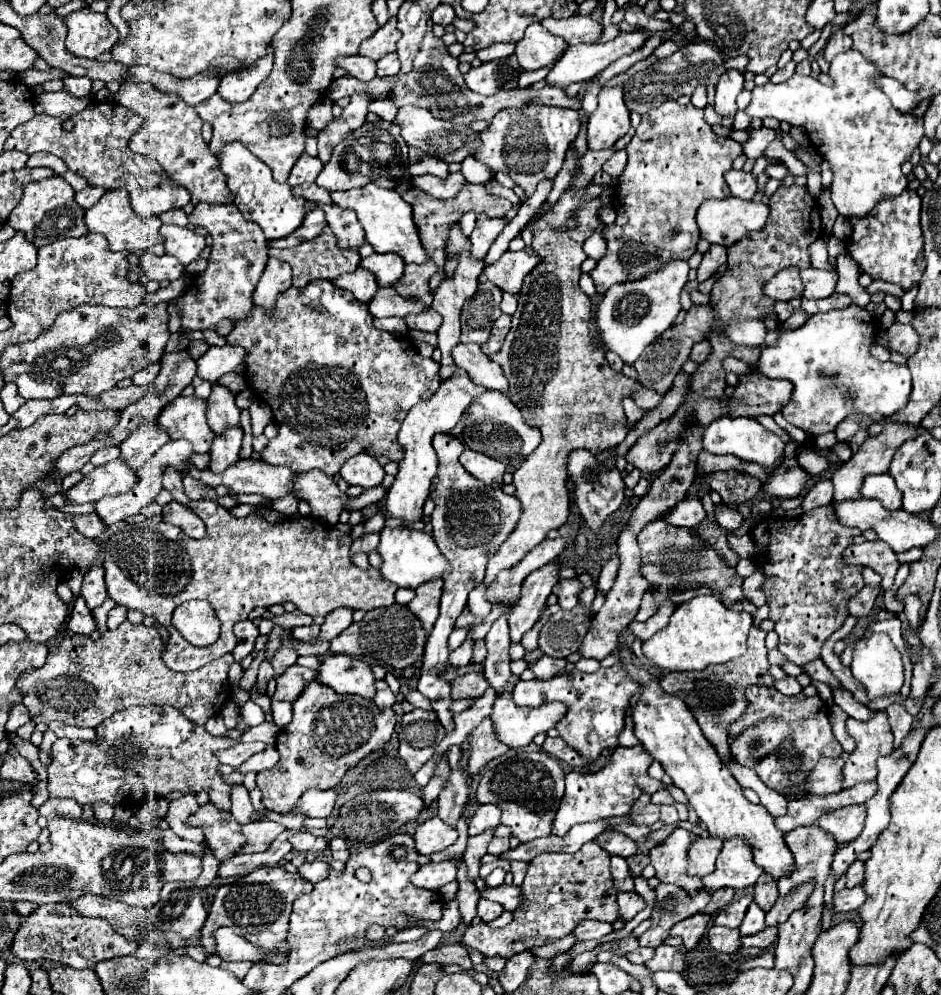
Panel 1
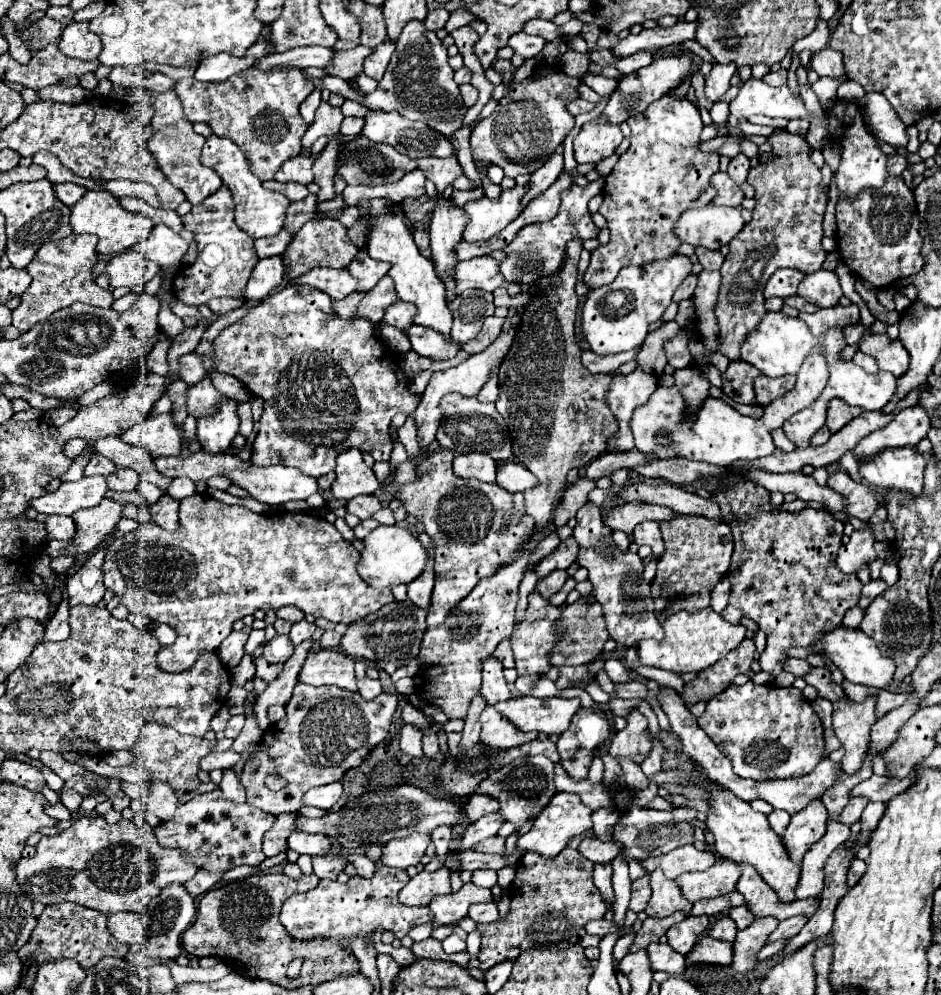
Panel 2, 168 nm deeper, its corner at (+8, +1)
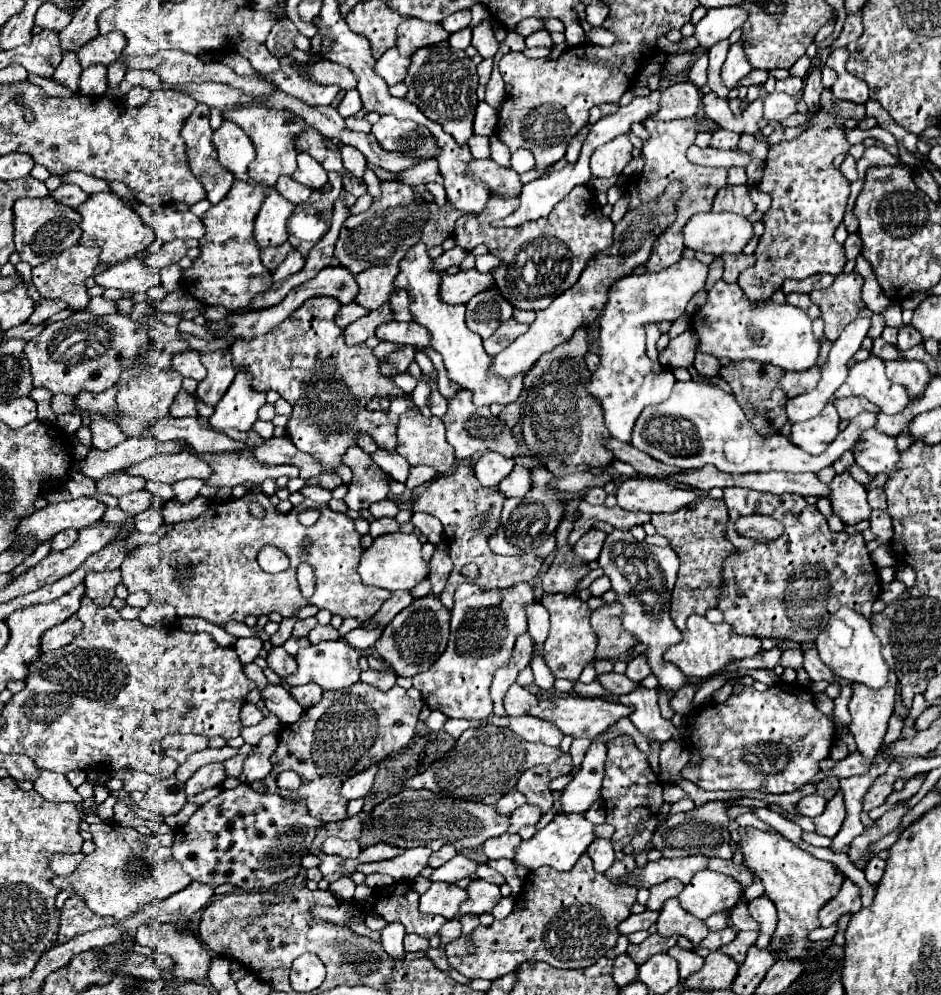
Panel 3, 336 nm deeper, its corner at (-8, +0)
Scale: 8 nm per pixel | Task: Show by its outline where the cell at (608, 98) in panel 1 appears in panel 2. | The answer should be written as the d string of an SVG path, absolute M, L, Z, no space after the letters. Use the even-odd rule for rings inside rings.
M596 117L586 123L574 139L574 159L578 163L600 163L610 157L622 143L624 135L618 125L610 125L606 117Z

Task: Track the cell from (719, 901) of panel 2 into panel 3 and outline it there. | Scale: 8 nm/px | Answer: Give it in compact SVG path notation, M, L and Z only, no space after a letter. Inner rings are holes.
M760 896L748 902L750 916L760 922L760 936L758 936L758 946L766 948L774 936L776 924L778 924L778 912L774 902L768 896Z

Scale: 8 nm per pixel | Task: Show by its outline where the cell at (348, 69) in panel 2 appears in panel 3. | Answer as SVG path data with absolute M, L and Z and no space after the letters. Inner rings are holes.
M318 60L314 66L306 66L306 72L314 82L336 84L342 90L352 90L358 84L358 78L350 68L340 66L336 62L328 62L328 60Z

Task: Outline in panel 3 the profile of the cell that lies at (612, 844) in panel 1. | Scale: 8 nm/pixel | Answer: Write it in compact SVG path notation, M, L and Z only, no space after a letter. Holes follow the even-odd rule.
M596 838L596 842L592 842L592 846L588 846L586 854L592 858L596 872L606 872L616 860L610 840L604 840L604 838Z

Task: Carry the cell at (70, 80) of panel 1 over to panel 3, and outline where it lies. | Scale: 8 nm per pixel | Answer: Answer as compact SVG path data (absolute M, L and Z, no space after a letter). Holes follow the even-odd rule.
M120 62L110 64L110 66L108 66L108 88L110 88L110 90L116 90L116 88L120 86L120 82L122 82L124 74L126 74L126 68L124 68Z

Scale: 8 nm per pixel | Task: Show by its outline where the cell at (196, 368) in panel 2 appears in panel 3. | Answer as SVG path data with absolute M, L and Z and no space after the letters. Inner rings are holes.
M194 350L174 356L172 370L180 372L184 378L194 378L196 382L200 382L200 380L206 378L206 368L200 362L200 354L194 352Z

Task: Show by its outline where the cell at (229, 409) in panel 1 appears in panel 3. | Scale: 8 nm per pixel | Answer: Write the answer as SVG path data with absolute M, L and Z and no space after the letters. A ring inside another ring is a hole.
M224 350L204 354L202 362L208 368L208 376L198 384L196 398L208 406L216 406L236 376L236 372L232 370L232 358L228 350Z

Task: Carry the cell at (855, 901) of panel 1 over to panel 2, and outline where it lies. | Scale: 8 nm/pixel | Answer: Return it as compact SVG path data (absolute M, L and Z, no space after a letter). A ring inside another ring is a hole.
M740 865L740 881L736 885L736 889L744 895L748 909L756 915L756 917L766 917L772 915L778 921L790 919L794 915L814 915L814 911L818 909L818 899L810 897L810 899L802 899L802 901L794 901L794 903L780 903L776 893L760 879L760 875L756 873L754 867L750 865Z

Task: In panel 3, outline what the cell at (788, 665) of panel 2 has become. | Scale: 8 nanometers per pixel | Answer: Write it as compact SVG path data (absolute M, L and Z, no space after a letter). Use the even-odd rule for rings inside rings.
M784 648L782 650L782 660L780 660L780 664L784 666L784 668L794 668L794 670L798 670L798 668L802 668L802 662L804 662L804 658L802 658L802 652L800 650L792 650L792 648Z

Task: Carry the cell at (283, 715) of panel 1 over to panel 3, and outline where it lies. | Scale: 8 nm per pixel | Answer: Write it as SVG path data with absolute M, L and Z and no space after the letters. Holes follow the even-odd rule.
M268 684L266 690L262 690L262 698L266 700L266 708L274 712L282 724L294 724L302 714L302 706L290 696L284 686Z

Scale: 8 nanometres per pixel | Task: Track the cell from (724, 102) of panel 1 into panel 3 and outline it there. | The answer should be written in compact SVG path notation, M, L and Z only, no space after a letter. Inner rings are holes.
M736 42L730 46L728 50L728 58L722 66L722 82L728 90L736 88L736 84L752 70L752 66L748 64L748 58L742 50L742 42Z

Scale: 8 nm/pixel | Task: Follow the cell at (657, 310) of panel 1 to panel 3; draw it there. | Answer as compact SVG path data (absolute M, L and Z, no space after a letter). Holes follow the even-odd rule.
M682 258L660 270L620 278L608 290L608 302L600 316L600 366L592 374L588 392L600 400L604 422L610 434L622 442L632 440L632 428L640 412L650 404L660 404L670 396L676 382L672 370L646 356L646 322L676 320L684 314L690 298L704 288L708 266L700 260Z

